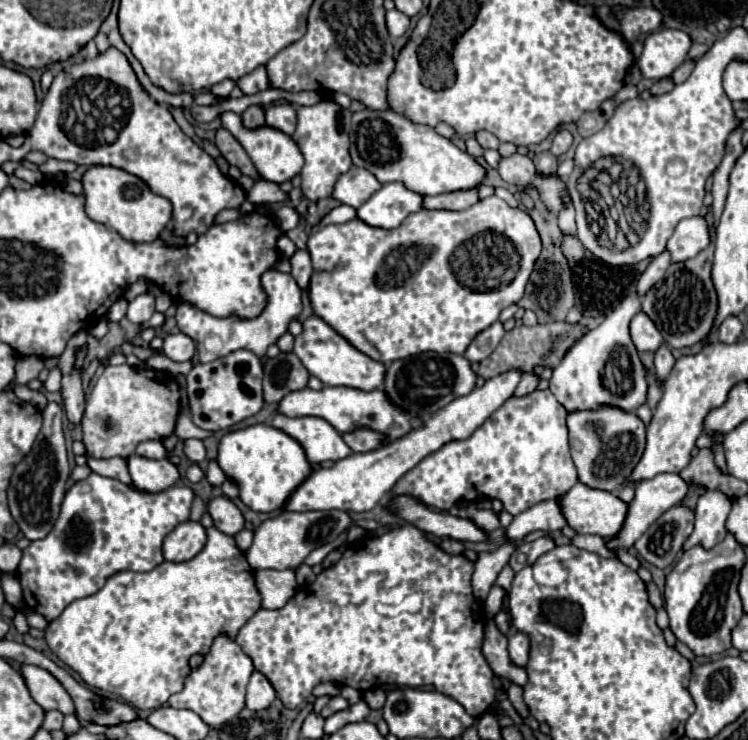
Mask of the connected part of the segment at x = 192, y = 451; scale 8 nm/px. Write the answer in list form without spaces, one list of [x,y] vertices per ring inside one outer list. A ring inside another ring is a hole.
[[[196,438],[184,440],[184,454],[192,462],[202,462],[206,458],[206,450],[204,450],[202,440],[196,440]]]

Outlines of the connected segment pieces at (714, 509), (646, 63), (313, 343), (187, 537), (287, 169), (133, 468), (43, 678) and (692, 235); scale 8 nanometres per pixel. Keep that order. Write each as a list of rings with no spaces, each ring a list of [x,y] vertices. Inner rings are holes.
[[[706,490],[696,504],[696,522],[694,532],[686,540],[683,550],[694,544],[702,544],[704,548],[712,548],[726,536],[726,518],[732,510],[732,498],[728,498],[720,490]]]
[[[662,28],[652,32],[644,40],[644,52],[638,60],[644,78],[666,78],[670,76],[680,64],[686,62],[688,50],[692,46],[692,38],[674,28]]]
[[[310,316],[302,322],[304,330],[294,338],[294,354],[302,360],[312,376],[322,380],[326,386],[350,386],[358,390],[374,390],[384,384],[386,368],[382,362],[372,360],[370,356],[356,350],[346,338],[332,330],[322,318]]]
[[[182,522],[164,538],[164,560],[186,562],[192,560],[206,544],[206,530],[200,522]]]
[[[222,112],[220,120],[222,120],[222,128],[226,128],[242,144],[242,148],[246,150],[246,154],[250,156],[258,174],[264,180],[282,184],[286,180],[292,180],[300,172],[300,168],[304,164],[304,156],[302,156],[300,148],[296,146],[296,142],[290,136],[286,136],[284,132],[278,132],[276,128],[270,128],[270,126],[260,126],[260,128],[250,130],[242,124],[242,116],[236,112]]]
[[[132,454],[126,458],[128,472],[136,484],[136,488],[142,488],[146,492],[162,492],[170,486],[174,486],[180,478],[178,468],[168,460],[150,460],[138,454]]]
[[[22,666],[22,676],[32,698],[48,712],[58,710],[62,714],[74,714],[74,702],[64,686],[48,672],[38,666]]]
[[[692,216],[680,220],[674,234],[668,240],[668,252],[672,262],[682,262],[694,258],[698,252],[710,246],[710,226],[704,216]]]

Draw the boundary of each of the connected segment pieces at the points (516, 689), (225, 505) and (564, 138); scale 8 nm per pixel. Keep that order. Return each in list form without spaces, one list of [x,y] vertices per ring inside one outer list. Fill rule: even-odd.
[[[510,684],[510,688],[508,688],[508,700],[512,702],[512,706],[516,708],[516,712],[518,712],[520,716],[528,716],[528,708],[526,708],[526,704],[524,704],[524,700],[522,700],[522,688],[520,688],[520,686]]]
[[[226,496],[210,500],[208,502],[208,512],[214,520],[214,526],[228,536],[234,536],[236,532],[240,532],[244,528],[242,512]]]
[[[558,130],[556,136],[554,136],[550,152],[556,154],[556,156],[560,156],[560,154],[564,154],[570,148],[570,144],[572,144],[572,134],[568,130]]]

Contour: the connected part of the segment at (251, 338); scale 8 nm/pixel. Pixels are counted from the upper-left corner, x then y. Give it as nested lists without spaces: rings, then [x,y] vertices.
[[[268,270],[262,274],[262,288],[264,288],[268,300],[266,300],[264,310],[254,318],[240,318],[240,316],[216,318],[188,302],[178,306],[176,324],[178,324],[180,332],[184,332],[186,336],[190,336],[196,342],[198,362],[212,362],[212,360],[222,358],[240,348],[252,350],[256,356],[264,356],[266,348],[270,344],[274,344],[278,340],[278,336],[282,336],[288,330],[288,322],[292,318],[298,318],[298,314],[302,310],[302,300],[300,300],[302,292],[300,292],[296,280],[290,274]]]

